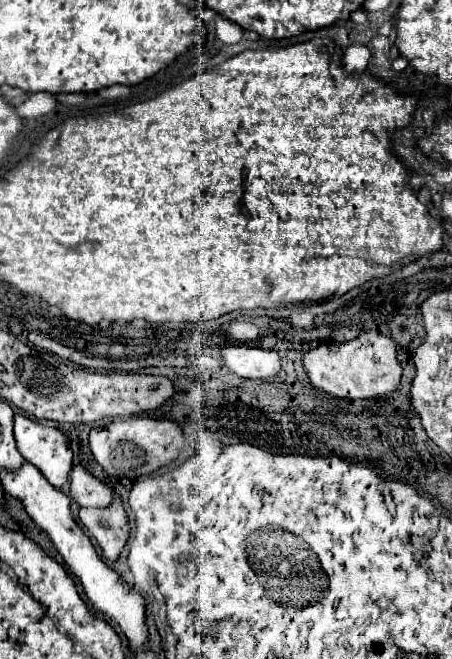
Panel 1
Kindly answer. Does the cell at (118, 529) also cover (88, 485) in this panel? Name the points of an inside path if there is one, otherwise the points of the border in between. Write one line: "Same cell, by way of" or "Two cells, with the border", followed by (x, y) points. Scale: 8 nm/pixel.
Two cells, with the border (80, 507), (104, 508), (104, 506), (109, 506), (110, 504), (112, 504), (114, 494), (116, 493)

